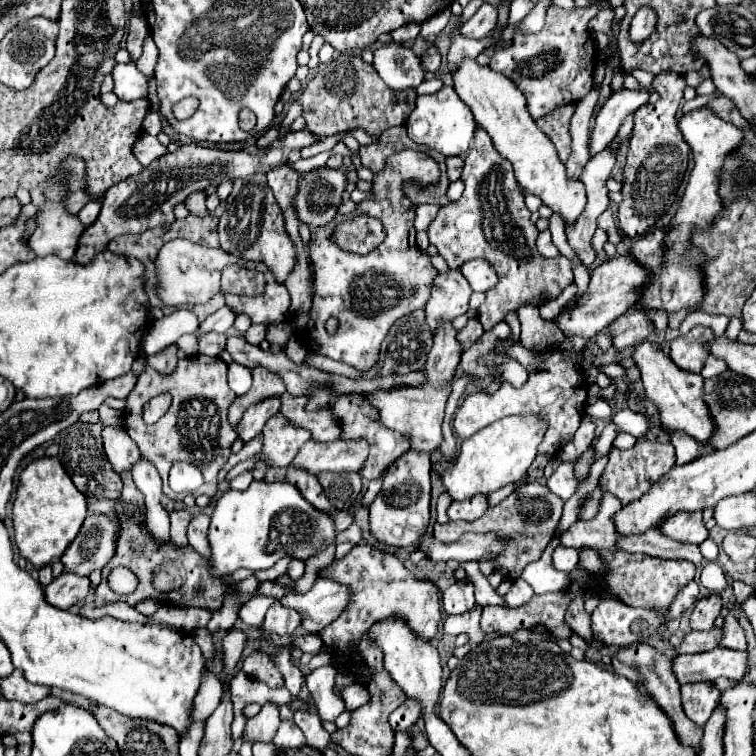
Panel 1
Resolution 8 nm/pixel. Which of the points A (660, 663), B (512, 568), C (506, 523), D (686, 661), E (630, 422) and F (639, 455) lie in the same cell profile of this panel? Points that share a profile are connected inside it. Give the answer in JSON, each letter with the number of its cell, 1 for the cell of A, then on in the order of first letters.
{"A":1,"B":2,"C":2,"D":3,"E":4,"F":5}

